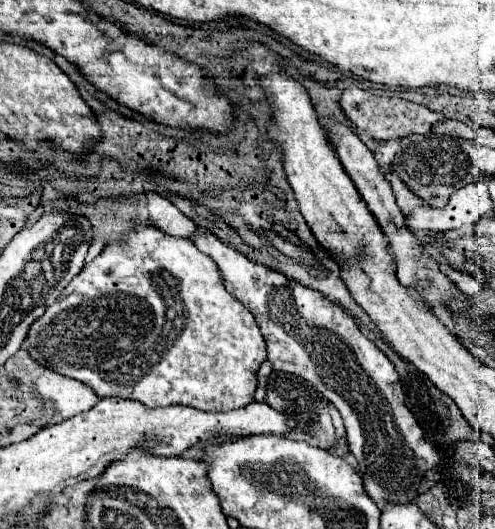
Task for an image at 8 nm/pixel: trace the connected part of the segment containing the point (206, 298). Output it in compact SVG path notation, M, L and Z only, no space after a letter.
M133 224L127 232L119 234L117 240L113 244L107 244L105 250L95 256L89 264L85 264L85 268L69 282L69 286L63 290L63 294L59 296L59 300L55 300L55 304L51 304L43 316L39 316L27 332L27 338L23 342L25 350L31 354L31 358L35 362L39 362L45 368L51 368L63 376L69 376L73 380L83 382L85 386L93 388L93 392L101 398L107 396L117 396L117 398L131 398L131 400L139 400L145 406L169 406L169 404L185 404L185 406L193 406L199 410L211 410L211 412L219 412L219 410L235 410L241 406L247 406L253 402L253 392L257 388L257 370L261 366L261 362L267 358L267 346L265 346L265 338L253 318L253 314L237 300L233 298L221 278L219 278L219 270L215 266L215 262L205 256L203 252L199 252L199 248L195 246L195 242L191 238L177 238L171 236L167 232L163 232L161 228L153 226L153 224Z

